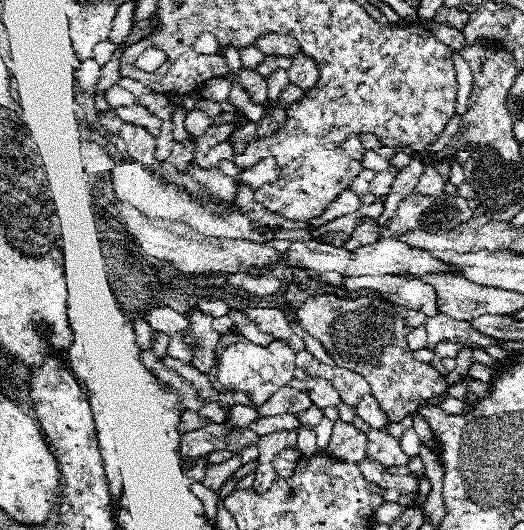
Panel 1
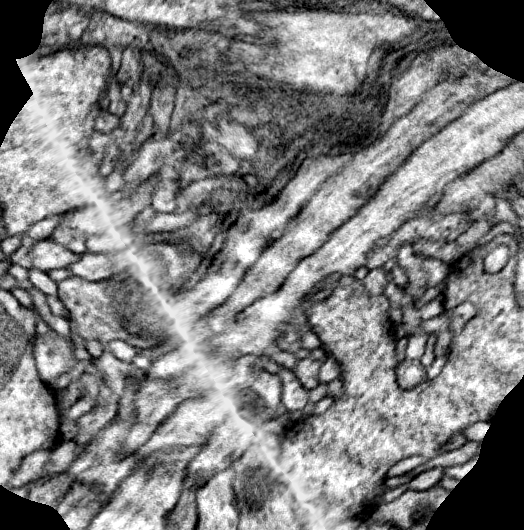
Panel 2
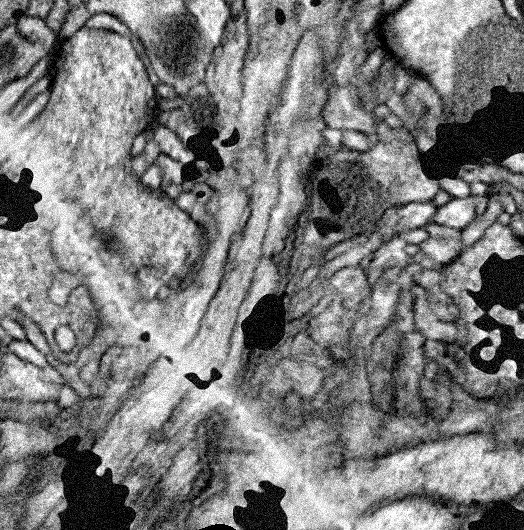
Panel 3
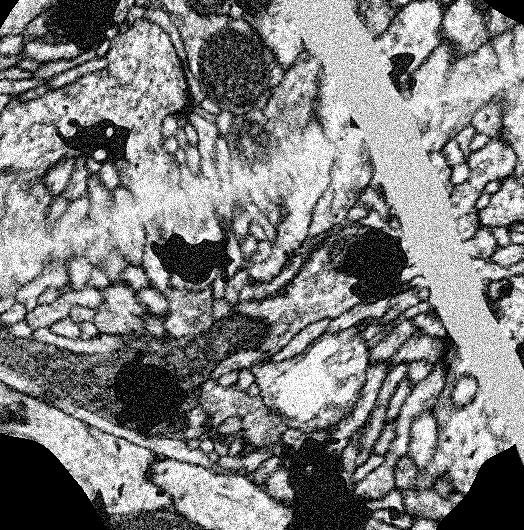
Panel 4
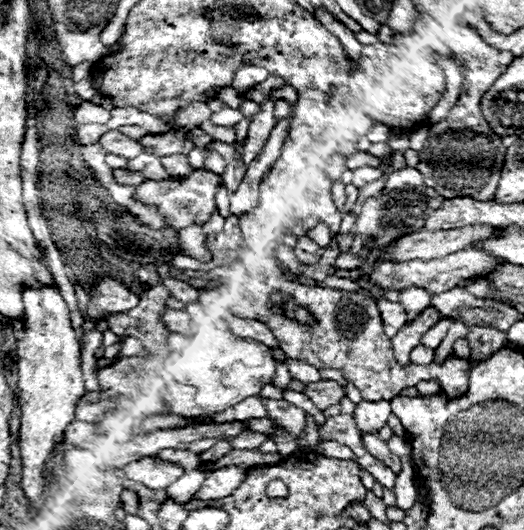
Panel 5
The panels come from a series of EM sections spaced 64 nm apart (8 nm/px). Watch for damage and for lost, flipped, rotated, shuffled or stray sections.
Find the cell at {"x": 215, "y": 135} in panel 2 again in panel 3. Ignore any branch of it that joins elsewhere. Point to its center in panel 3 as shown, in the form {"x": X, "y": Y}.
{"x": 304, "y": 377}

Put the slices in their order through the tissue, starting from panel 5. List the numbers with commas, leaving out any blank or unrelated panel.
5, 4, 1, 3, 2

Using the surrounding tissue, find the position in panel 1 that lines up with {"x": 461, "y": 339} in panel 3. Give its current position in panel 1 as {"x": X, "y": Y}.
{"x": 262, "y": 478}

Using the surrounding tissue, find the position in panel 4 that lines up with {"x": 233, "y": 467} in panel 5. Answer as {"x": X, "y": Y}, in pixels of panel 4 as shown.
{"x": 416, "y": 426}

